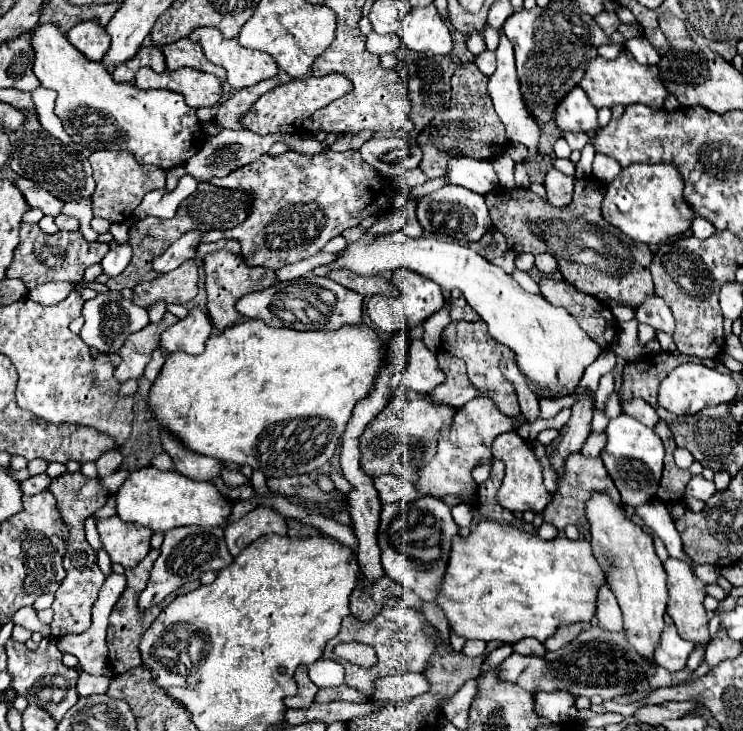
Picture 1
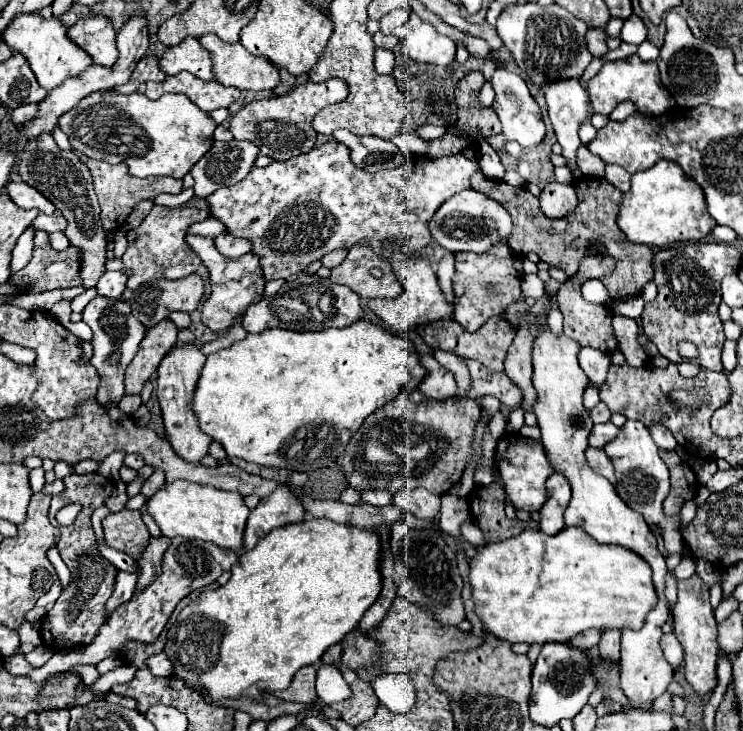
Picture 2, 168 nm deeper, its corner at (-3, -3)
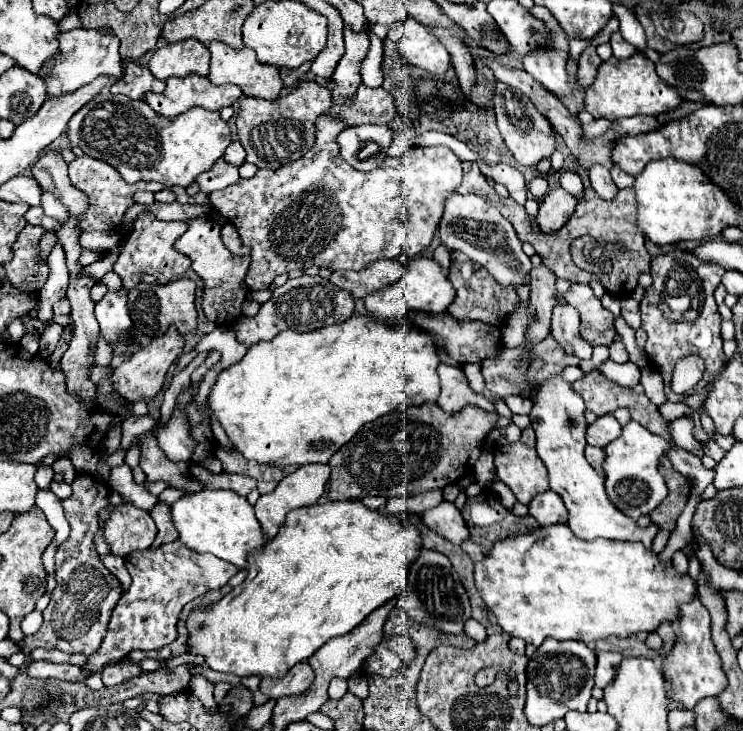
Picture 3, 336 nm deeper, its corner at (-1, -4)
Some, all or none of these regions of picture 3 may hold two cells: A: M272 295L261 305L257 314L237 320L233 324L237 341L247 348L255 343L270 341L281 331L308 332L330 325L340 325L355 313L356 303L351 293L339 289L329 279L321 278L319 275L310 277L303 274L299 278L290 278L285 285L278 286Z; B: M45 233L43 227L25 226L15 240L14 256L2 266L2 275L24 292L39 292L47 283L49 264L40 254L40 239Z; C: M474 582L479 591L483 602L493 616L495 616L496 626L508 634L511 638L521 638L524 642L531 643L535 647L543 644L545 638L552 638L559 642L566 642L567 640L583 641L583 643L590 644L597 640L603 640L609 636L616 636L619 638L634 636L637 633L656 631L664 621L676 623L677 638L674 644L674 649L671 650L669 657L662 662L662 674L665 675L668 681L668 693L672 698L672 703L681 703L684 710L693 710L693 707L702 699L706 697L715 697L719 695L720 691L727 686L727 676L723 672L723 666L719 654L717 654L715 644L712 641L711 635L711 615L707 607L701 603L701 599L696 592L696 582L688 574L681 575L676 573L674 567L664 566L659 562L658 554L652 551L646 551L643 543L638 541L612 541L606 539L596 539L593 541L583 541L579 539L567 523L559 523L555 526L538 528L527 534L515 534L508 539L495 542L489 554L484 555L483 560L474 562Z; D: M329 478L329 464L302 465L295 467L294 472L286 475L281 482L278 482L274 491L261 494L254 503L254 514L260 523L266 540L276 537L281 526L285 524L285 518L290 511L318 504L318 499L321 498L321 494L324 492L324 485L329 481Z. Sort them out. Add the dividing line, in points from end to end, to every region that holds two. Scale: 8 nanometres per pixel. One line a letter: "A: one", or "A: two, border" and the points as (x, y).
A: one
B: one
C: two, border (696, 593), (679, 607), (676, 623)
D: one

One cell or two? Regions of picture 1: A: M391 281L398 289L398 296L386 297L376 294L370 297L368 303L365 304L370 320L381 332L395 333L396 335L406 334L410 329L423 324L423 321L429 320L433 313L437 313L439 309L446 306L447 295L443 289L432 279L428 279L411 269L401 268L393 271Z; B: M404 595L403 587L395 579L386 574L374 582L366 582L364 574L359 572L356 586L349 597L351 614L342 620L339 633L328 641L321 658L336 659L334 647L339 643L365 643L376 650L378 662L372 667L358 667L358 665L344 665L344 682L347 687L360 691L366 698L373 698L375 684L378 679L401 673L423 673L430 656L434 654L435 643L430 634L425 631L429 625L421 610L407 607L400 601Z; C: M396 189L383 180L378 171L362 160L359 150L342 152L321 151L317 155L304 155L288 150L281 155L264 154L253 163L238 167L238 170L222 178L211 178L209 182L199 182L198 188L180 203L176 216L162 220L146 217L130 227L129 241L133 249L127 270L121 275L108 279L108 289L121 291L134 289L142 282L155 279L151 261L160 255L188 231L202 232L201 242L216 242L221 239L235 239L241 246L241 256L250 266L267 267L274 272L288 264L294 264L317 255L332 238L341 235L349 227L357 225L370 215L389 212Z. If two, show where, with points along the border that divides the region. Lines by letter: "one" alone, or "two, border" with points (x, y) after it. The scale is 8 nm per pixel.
A: one
B: two, border (399, 598), (389, 597), (383, 603), (380, 611), (367, 621), (363, 621), (351, 614)
C: two, border (209, 182), (249, 190), (252, 201), (242, 222), (231, 228), (208, 229), (202, 233)

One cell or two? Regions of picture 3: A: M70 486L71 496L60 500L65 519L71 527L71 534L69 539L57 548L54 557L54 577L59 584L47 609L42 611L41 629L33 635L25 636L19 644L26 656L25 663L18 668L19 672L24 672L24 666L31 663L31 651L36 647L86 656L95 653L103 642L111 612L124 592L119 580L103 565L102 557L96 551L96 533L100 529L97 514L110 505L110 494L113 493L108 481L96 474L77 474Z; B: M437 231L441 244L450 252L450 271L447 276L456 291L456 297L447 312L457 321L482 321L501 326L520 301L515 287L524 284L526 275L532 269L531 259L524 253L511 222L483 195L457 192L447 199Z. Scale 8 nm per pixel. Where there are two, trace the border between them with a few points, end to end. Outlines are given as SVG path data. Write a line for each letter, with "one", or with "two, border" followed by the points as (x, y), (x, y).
A: one
B: two, border (450, 252), (454, 250), (463, 252), (480, 264), (500, 283), (514, 288)

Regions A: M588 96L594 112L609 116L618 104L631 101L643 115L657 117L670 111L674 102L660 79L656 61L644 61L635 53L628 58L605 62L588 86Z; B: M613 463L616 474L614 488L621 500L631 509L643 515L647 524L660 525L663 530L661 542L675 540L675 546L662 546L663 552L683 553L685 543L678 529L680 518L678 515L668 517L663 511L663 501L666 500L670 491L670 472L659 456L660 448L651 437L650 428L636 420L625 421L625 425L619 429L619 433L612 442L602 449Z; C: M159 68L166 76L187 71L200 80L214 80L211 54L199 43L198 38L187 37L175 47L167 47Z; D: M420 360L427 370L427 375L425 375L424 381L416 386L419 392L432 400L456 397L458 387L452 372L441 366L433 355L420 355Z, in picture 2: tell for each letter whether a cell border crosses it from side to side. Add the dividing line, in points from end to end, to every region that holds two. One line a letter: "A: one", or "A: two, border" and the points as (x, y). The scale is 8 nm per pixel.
A: one
B: one
C: one
D: one

